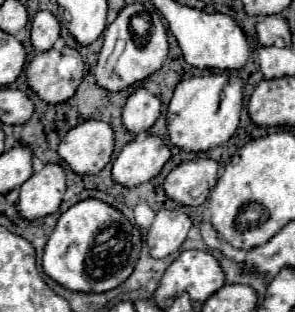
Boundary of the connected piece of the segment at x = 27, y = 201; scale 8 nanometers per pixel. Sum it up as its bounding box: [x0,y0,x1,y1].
[16,165,66,221]

